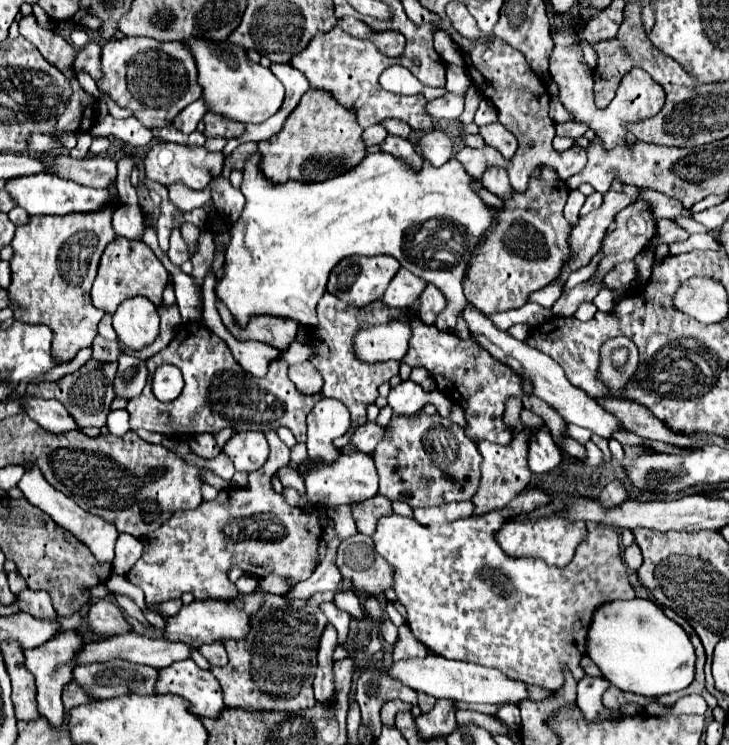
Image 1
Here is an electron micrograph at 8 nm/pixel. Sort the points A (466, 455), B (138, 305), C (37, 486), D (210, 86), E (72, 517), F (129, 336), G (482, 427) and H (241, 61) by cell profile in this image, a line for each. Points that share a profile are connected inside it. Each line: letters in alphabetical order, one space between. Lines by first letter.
A
B F
C E
D H
G

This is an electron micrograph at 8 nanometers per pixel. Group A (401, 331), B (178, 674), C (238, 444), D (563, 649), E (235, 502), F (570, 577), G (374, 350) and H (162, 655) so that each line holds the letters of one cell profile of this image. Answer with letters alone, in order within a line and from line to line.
A G
B
C
D F
E
H

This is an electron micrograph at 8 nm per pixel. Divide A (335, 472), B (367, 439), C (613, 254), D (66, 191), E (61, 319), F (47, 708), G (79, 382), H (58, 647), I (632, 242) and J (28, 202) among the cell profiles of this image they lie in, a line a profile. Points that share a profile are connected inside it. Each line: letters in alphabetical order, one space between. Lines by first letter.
A
B
C I
D J
E
F H
G

